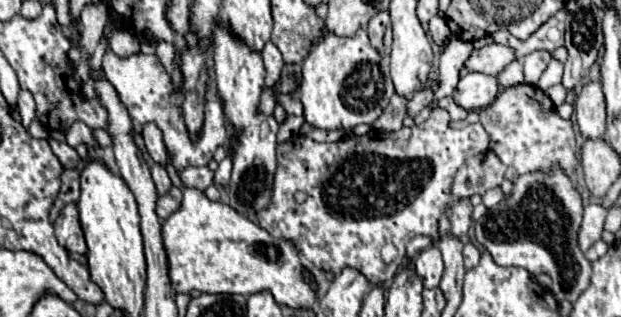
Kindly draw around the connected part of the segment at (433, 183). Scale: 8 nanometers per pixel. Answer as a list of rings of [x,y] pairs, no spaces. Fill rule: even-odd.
[[[433,108],[427,122],[411,128],[405,126],[397,132],[381,134],[373,130],[365,136],[351,136],[331,144],[321,144],[307,136],[293,136],[285,144],[277,146],[277,172],[271,202],[267,208],[257,212],[259,226],[273,236],[293,240],[303,258],[323,272],[337,274],[345,266],[353,266],[361,270],[371,284],[391,282],[405,258],[409,240],[419,234],[429,234],[437,240],[437,220],[449,206],[449,188],[461,162],[471,154],[489,150],[491,138],[479,122],[463,128],[451,128],[449,124],[449,112],[445,108]],[[295,192],[305,192],[307,202],[297,204]],[[385,244],[393,244],[397,248],[397,258],[391,264],[385,264],[381,258],[381,248]]]

